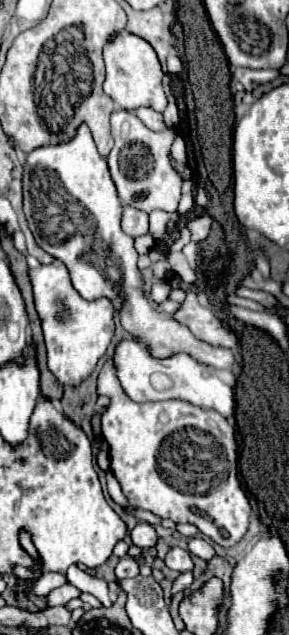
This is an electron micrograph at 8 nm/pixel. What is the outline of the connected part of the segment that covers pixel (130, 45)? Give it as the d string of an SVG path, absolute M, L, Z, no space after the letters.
M120 31L114 39L110 39L110 43L106 43L104 61L106 61L104 91L116 101L116 105L128 111L134 111L140 105L152 107L161 113L166 109L166 95L162 91L164 73L154 47L146 43L146 39L130 31Z

